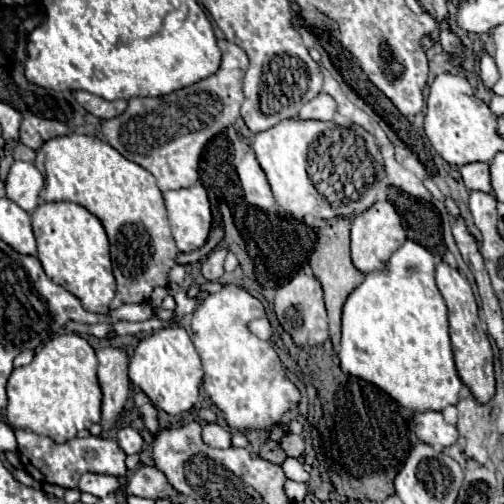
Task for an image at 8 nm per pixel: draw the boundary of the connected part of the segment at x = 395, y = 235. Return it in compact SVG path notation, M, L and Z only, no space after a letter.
M378 200L352 220L350 238L352 238L352 262L360 272L366 274L372 270L380 270L390 258L390 254L394 254L394 250L398 250L406 242L406 230L394 206L388 200Z

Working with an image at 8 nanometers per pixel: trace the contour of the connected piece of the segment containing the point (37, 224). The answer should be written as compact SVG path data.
M40 202L32 212L32 230L38 244L38 260L46 276L80 298L88 312L106 314L116 292L116 280L102 222L74 202Z

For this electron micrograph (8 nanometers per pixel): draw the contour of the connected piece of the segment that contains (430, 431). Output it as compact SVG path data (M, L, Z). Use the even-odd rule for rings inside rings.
M436 410L426 412L414 412L414 432L416 436L430 444L430 446L452 446L458 438L458 430L452 424L446 424L442 414Z

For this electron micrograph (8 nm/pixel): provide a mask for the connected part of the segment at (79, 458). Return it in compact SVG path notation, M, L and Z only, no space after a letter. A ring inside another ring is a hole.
M14 430L16 442L18 442L18 456L22 464L32 478L38 482L48 482L56 484L60 488L78 488L78 478L86 472L96 472L96 474L110 474L110 476L126 476L126 466L124 466L124 450L118 446L116 440L106 440L100 436L90 436L90 438L74 438L70 442L58 444L48 436L36 434L32 430Z

